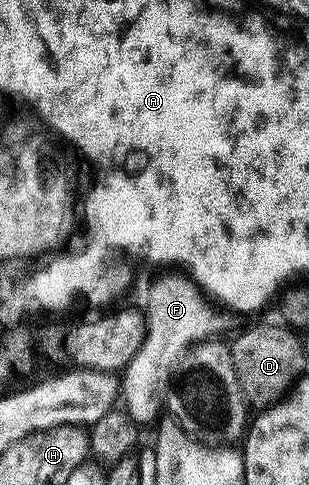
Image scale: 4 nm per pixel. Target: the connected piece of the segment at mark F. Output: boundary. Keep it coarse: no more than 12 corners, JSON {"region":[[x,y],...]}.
{"region":[[163,275],[146,295],[146,339],[120,375],[138,425],[167,398],[174,366],[239,330],[193,279]]}

